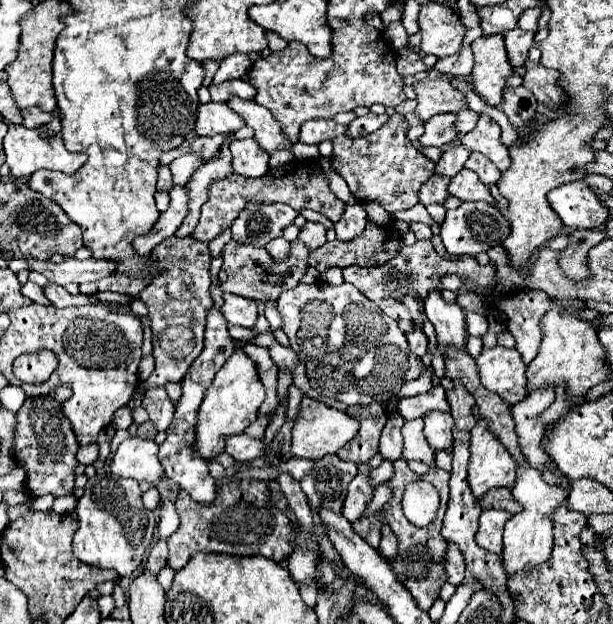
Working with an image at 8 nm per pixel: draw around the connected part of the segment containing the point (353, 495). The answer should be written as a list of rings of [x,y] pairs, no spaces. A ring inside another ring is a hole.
[[[358,474],[350,482],[350,486],[346,490],[346,500],[344,500],[344,506],[342,506],[342,516],[348,522],[358,520],[364,514],[366,504],[372,498],[372,492],[374,492],[374,488],[372,488],[368,476],[366,474]]]

